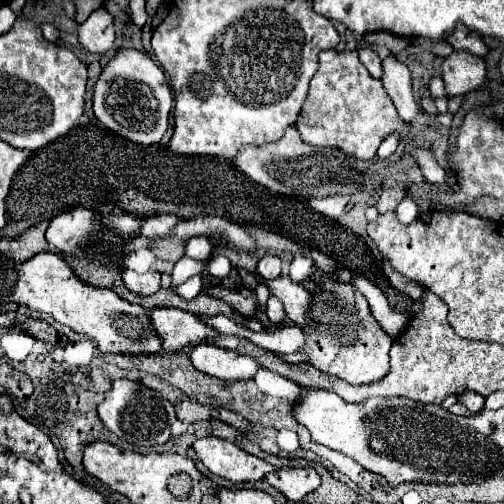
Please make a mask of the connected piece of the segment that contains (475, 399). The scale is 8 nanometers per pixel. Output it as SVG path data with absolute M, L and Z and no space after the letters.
M466 392L466 394L458 396L458 402L464 404L470 412L480 412L484 408L484 398L478 396L476 392Z

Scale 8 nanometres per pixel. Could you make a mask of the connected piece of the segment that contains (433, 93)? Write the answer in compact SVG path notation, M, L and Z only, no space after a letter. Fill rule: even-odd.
M440 76L432 78L432 82L430 82L430 98L432 100L436 100L436 98L448 98L448 92L446 92L444 82L442 82Z

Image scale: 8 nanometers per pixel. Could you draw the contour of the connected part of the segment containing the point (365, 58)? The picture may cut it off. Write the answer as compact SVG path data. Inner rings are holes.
M366 48L366 50L360 50L360 60L362 64L370 70L370 74L374 78L382 78L382 60L378 58L378 54L372 50L372 48Z

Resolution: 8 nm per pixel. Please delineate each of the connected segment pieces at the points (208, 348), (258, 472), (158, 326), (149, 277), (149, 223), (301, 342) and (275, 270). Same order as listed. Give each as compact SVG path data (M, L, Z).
M198 344L190 352L190 360L196 370L214 376L222 382L246 380L256 374L260 368L258 362L250 356L240 356L232 350L224 350L212 344Z
M198 438L192 448L212 474L222 476L234 484L262 480L274 470L274 466L270 466L266 460L256 458L222 438Z
M154 308L150 312L152 328L162 342L162 352L172 354L184 346L202 342L208 336L218 336L216 330L202 324L194 314L178 308Z
M122 270L122 280L124 280L124 286L130 288L130 292L140 294L140 296L152 296L160 290L160 274L158 272L136 274L132 270Z
M146 216L142 218L142 226L140 226L140 236L142 238L148 238L148 240L154 240L154 238L160 238L164 236L166 232L170 232L170 228L174 228L174 224L178 222L176 216Z
M284 326L284 328L270 328L268 332L254 332L254 336L248 338L250 342L280 354L300 352L306 346L306 334L300 328Z
M264 254L258 262L258 276L262 280L274 280L276 276L280 276L280 256Z

